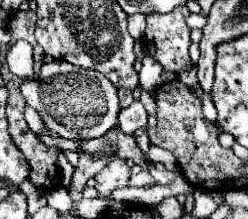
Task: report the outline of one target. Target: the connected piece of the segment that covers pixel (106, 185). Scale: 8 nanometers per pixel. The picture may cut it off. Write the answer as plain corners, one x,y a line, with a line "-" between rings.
112,158
112,160
104,166
104,170
102,170
100,174
96,174
94,178
96,178
98,196
108,196
114,188
128,184
130,168
128,168
126,160
122,160
122,158

